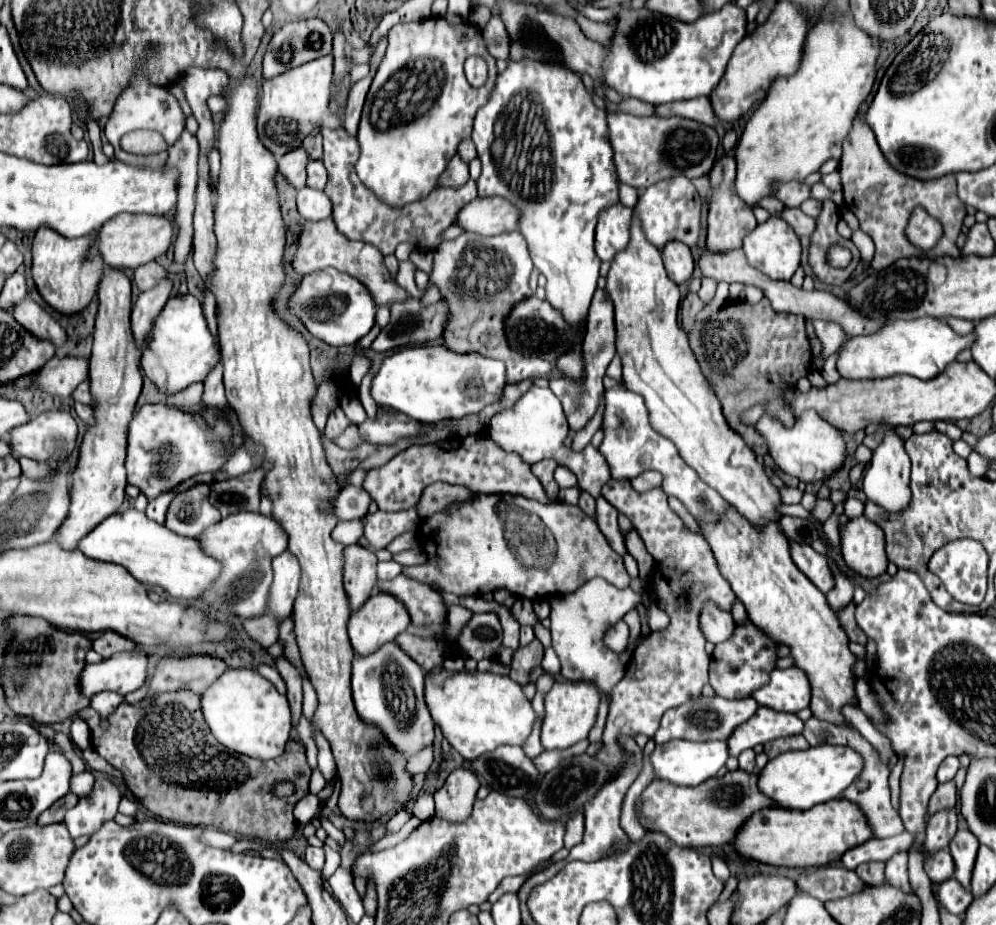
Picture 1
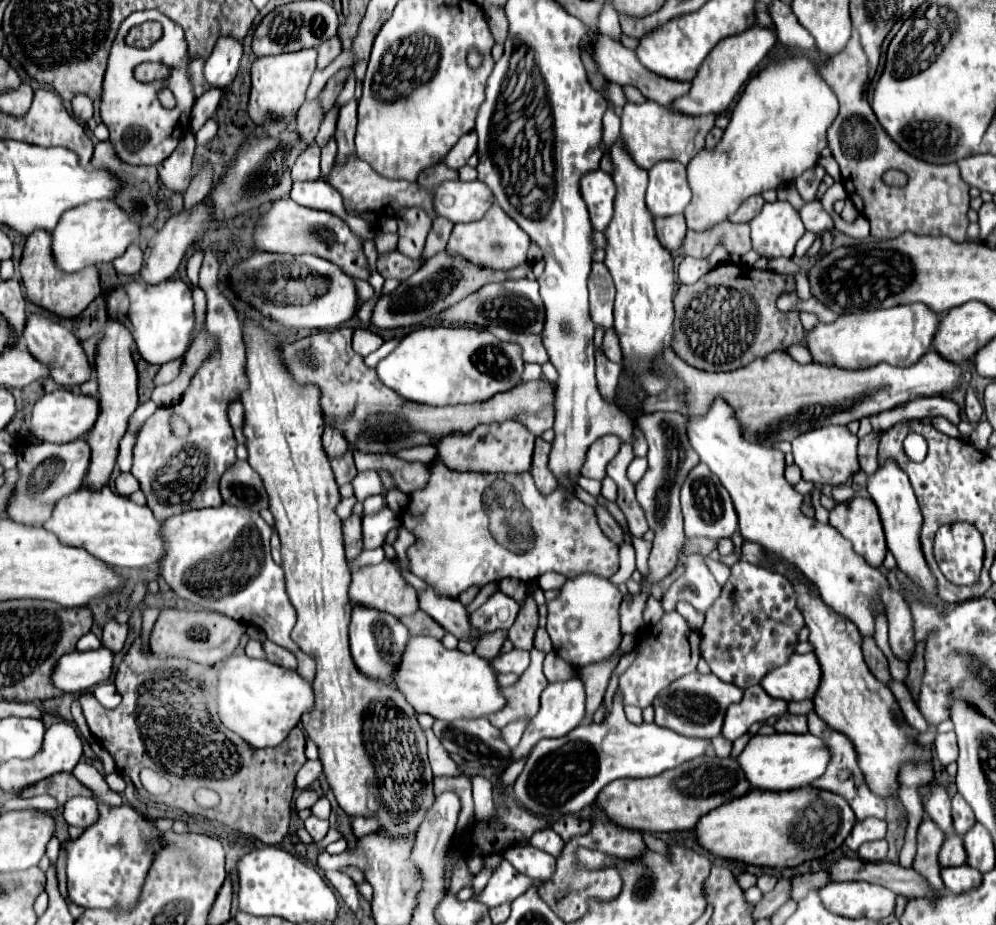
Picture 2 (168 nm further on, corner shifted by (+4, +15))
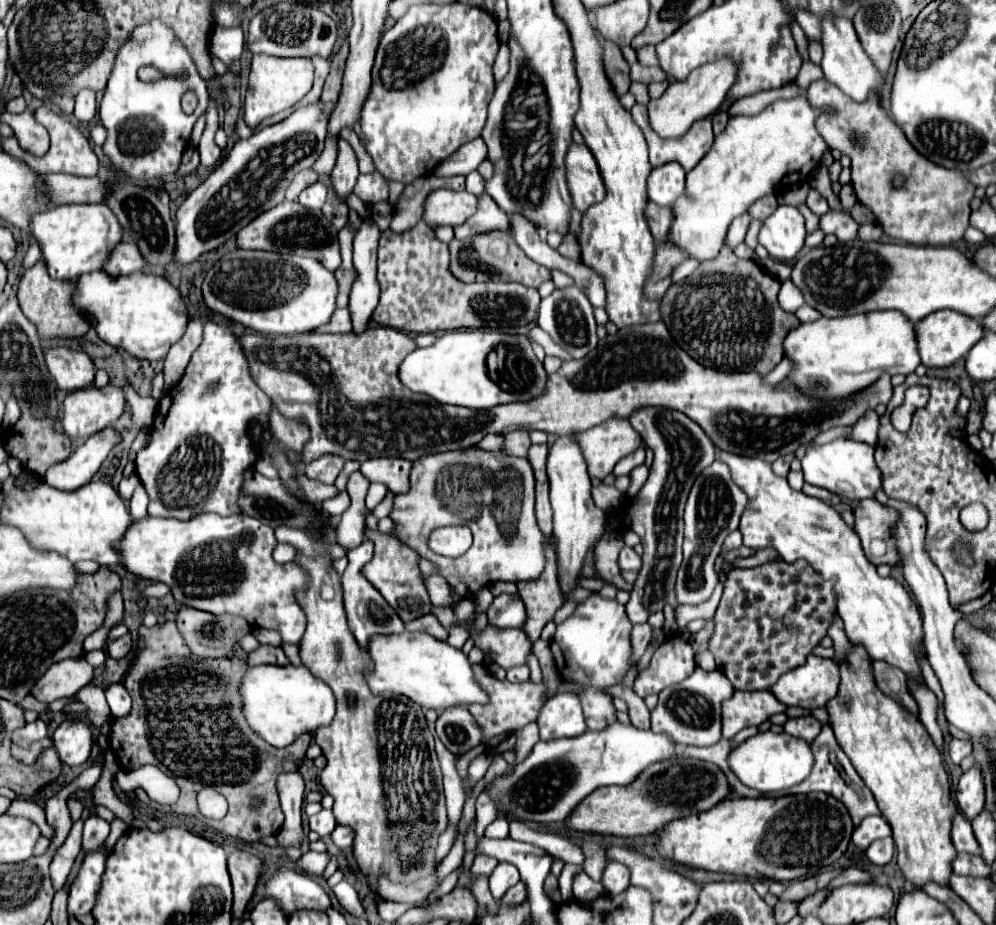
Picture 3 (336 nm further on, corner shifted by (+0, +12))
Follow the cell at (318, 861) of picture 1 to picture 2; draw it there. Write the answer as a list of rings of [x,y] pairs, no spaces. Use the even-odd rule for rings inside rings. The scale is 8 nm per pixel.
[[[309,816],[309,818],[305,820],[305,830],[311,834],[311,838],[313,838],[315,844],[325,838],[327,828],[329,828],[329,822],[327,822],[327,820],[319,820],[319,818],[315,818],[315,816]]]

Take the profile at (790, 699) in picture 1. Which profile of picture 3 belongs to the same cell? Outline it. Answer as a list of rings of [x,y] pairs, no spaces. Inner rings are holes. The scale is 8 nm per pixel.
[[[809,655],[801,667],[791,669],[771,687],[771,693],[787,707],[817,709],[839,691],[839,665],[833,659]]]

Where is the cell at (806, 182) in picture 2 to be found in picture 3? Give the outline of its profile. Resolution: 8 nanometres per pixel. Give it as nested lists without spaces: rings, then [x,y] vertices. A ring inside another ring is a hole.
[[[811,189],[809,195],[807,195],[807,207],[809,207],[815,215],[819,215],[819,217],[829,211],[829,203],[827,203],[815,189]]]

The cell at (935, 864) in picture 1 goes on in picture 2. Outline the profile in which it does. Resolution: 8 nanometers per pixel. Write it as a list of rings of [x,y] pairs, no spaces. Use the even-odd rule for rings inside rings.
[[[947,836],[939,850],[939,864],[945,866],[961,866],[965,864],[965,848],[959,836]]]

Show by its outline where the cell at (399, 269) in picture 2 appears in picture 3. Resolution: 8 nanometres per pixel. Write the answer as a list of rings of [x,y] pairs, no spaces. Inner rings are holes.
[[[419,221],[413,229],[405,233],[395,233],[391,229],[381,233],[379,239],[379,265],[377,279],[381,281],[381,299],[377,305],[375,323],[407,331],[407,333],[435,333],[461,327],[523,327],[529,325],[539,309],[539,293],[527,289],[521,283],[463,283],[455,279],[449,271],[449,247],[435,237],[433,227]]]

